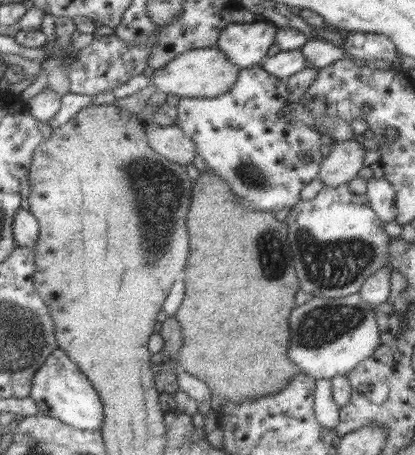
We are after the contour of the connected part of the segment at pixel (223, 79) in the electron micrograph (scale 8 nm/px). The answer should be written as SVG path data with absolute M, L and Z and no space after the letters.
M219 48L193 49L174 56L163 68L157 68L149 78L149 84L155 87L156 92L178 96L179 98L214 97L225 92L237 80L239 70L229 63L227 57Z

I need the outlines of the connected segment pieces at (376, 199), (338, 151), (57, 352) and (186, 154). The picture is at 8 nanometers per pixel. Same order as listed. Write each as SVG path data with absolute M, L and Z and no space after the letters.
M371 177L367 180L365 194L369 206L375 211L377 218L382 223L394 220L396 211L394 205L395 191L387 180L383 177Z
M357 140L335 142L329 154L322 158L316 177L324 186L333 188L349 182L363 167L362 160L367 148L368 145L359 144Z
M59 347L54 348L34 372L29 397L33 399L40 414L55 417L63 424L82 431L99 429L104 419L97 391L80 368Z
M149 123L143 127L149 147L167 160L186 166L197 156L195 145L177 125L157 126Z

